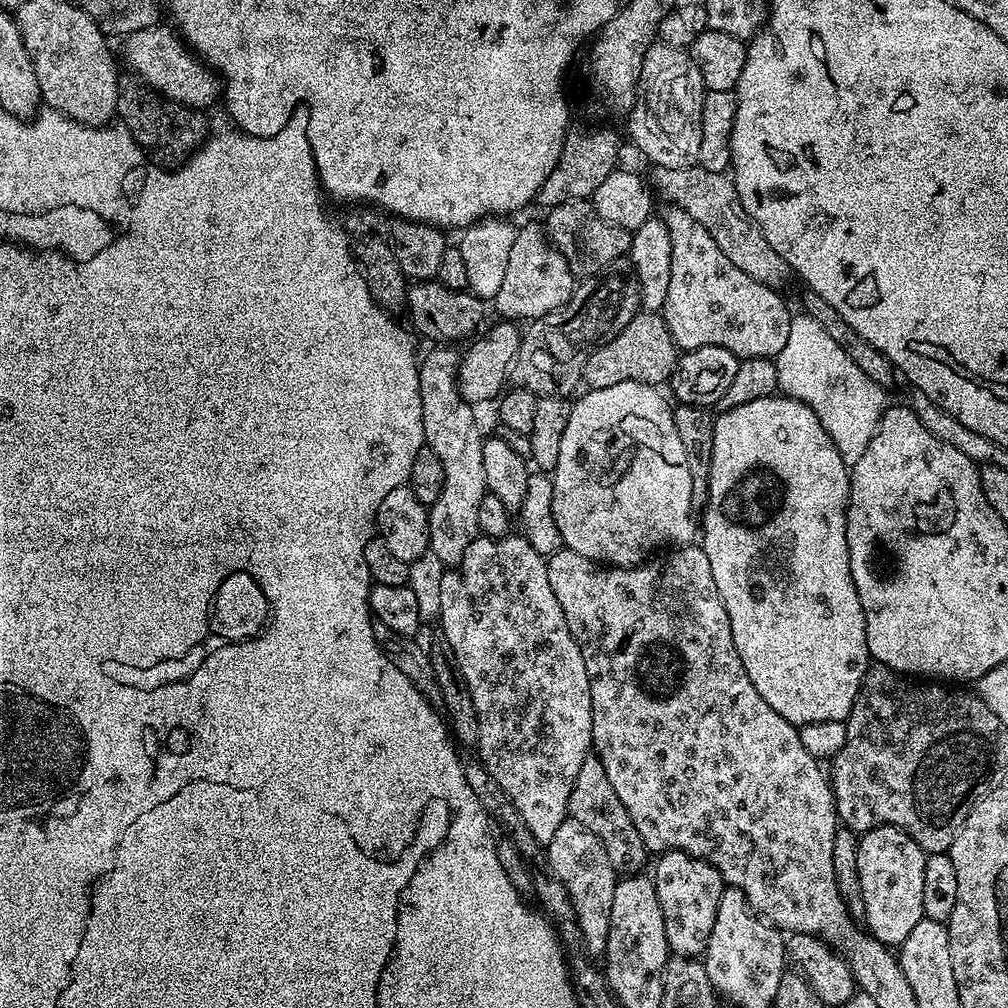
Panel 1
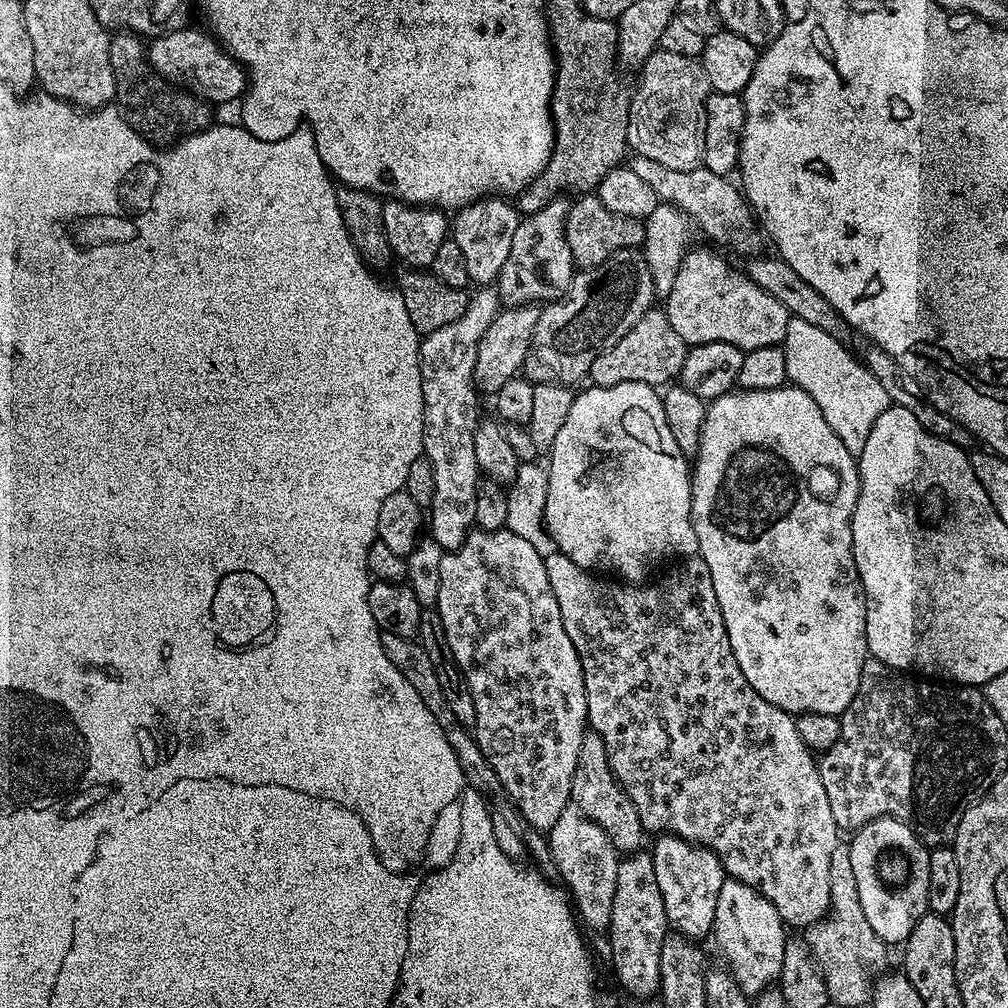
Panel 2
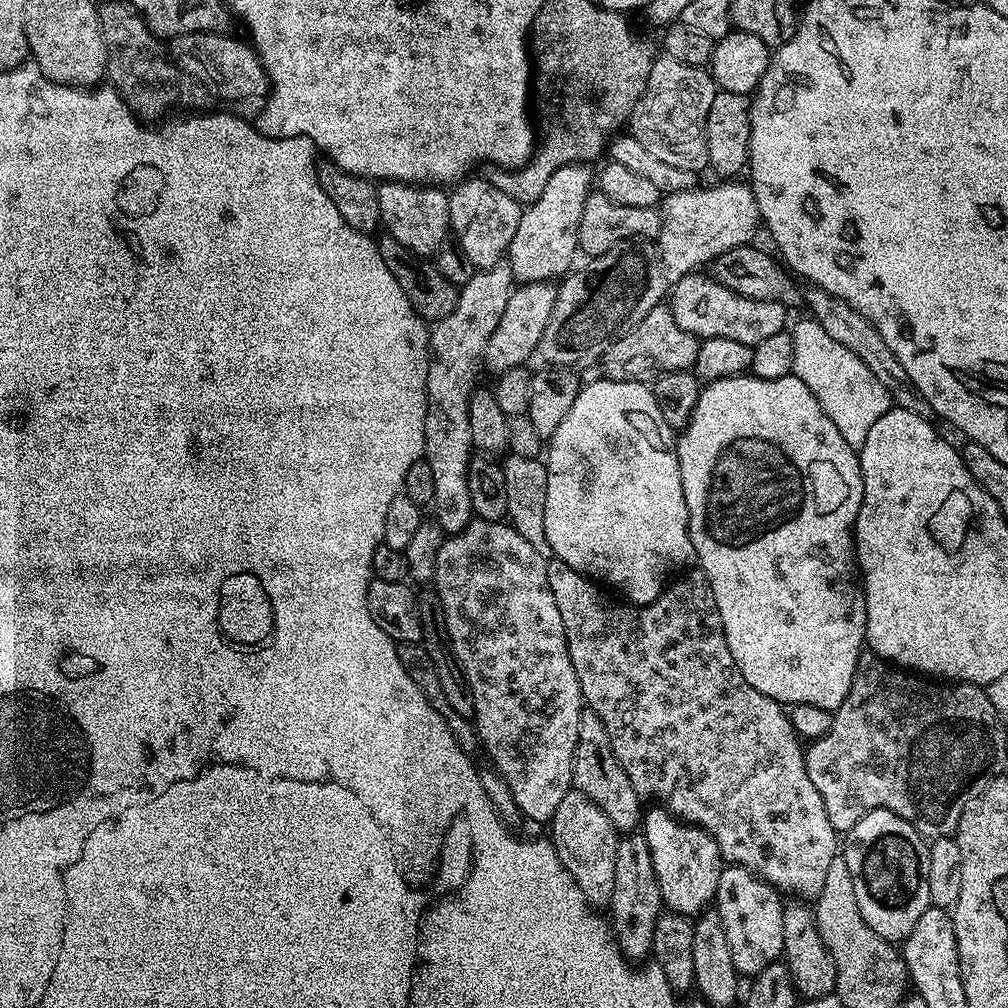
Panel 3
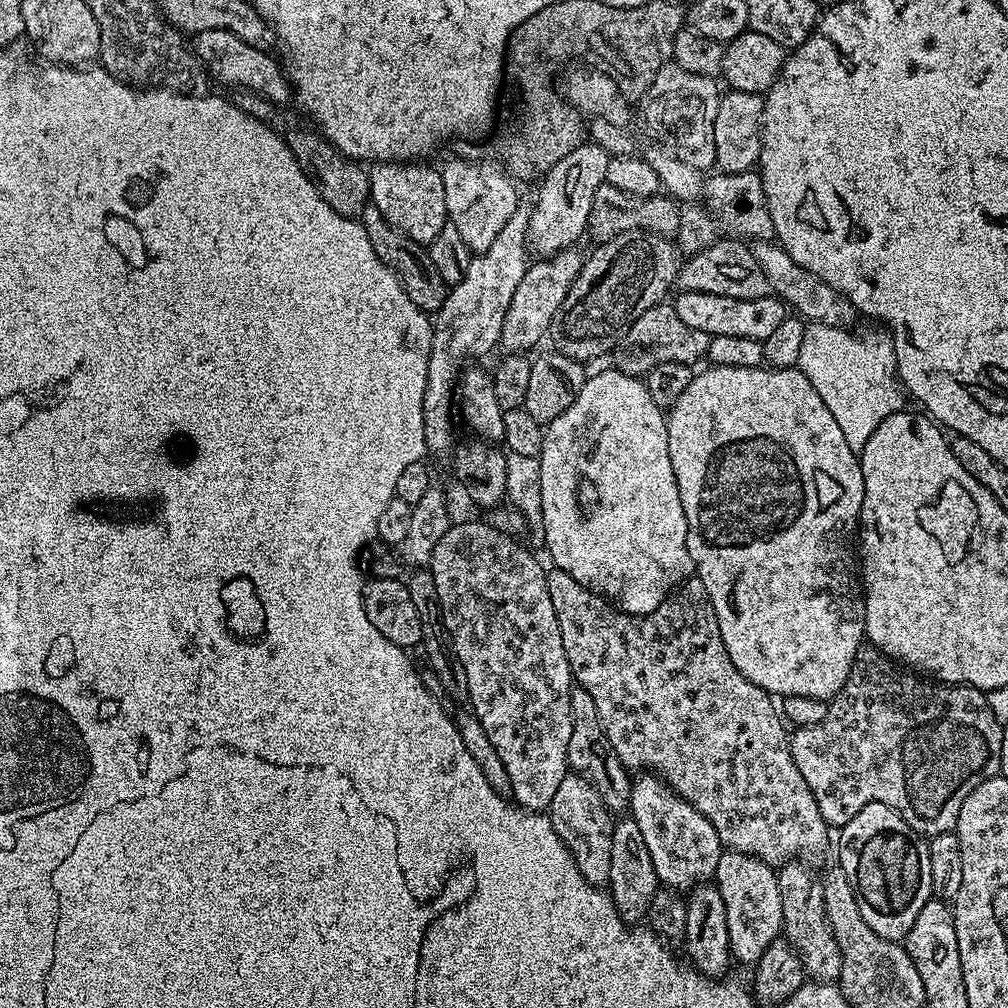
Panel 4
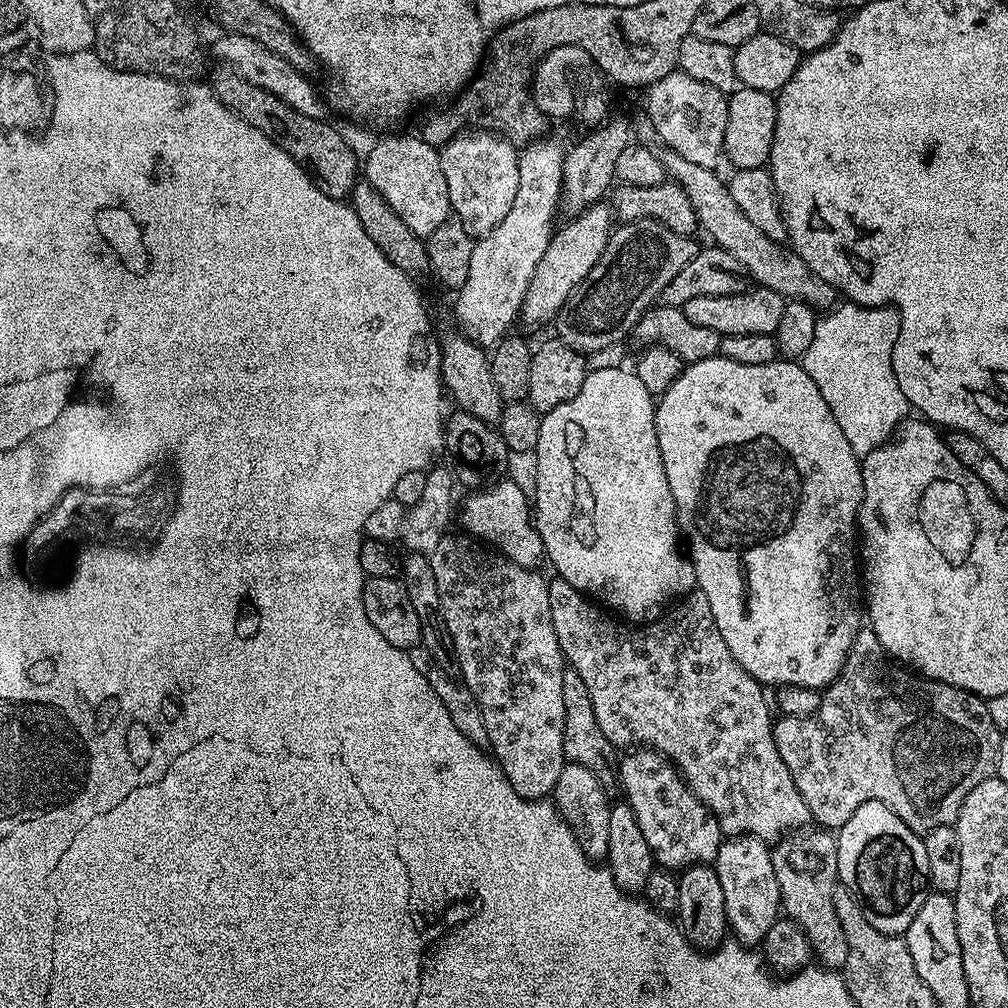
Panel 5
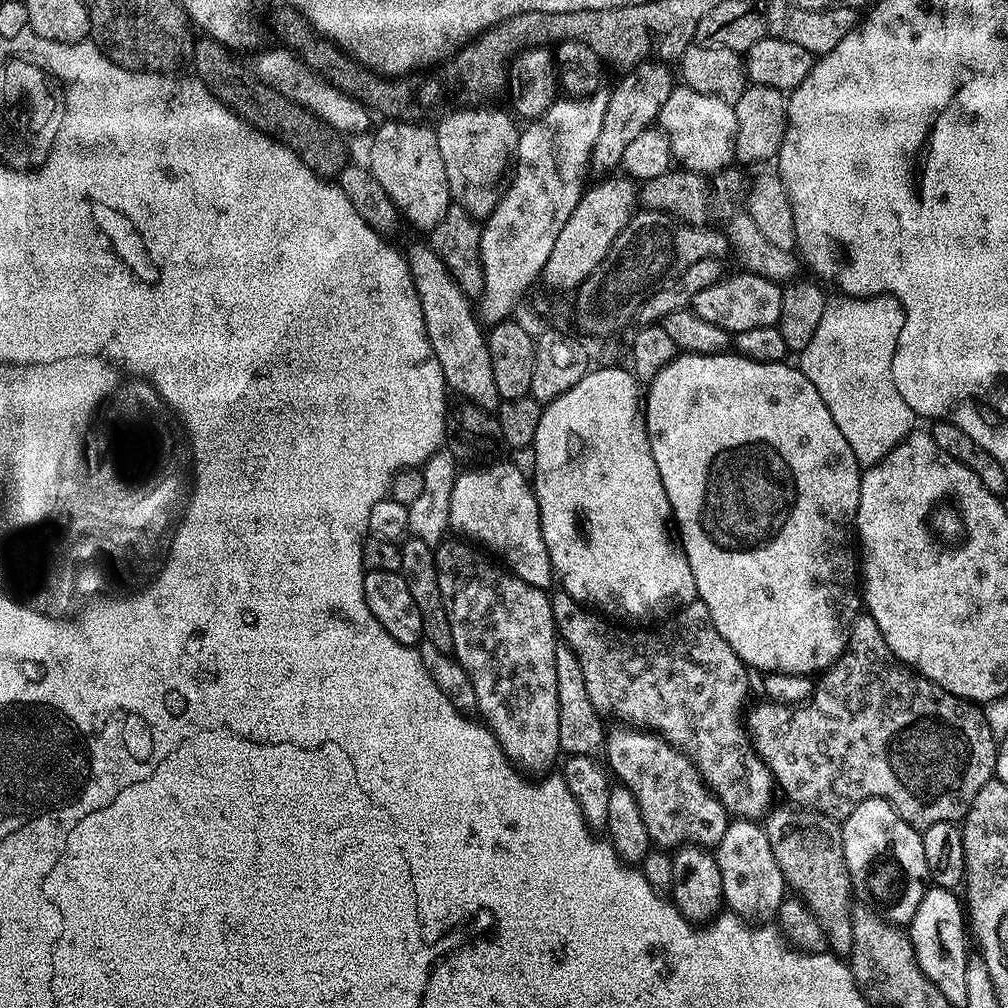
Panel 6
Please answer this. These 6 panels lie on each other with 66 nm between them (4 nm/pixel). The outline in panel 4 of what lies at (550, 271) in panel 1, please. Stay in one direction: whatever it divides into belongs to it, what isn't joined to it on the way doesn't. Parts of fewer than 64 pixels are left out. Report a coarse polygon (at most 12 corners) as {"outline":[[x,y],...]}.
{"outline":[[570,150],[543,177],[528,250],[547,258],[585,235],[610,157]]}

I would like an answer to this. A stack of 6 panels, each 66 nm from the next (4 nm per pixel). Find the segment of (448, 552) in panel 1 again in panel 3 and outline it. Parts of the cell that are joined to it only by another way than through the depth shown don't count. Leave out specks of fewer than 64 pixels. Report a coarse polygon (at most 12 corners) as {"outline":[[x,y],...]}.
{"outline":[[481,268],[435,321],[424,456],[434,523],[474,518],[468,403],[514,287]]}

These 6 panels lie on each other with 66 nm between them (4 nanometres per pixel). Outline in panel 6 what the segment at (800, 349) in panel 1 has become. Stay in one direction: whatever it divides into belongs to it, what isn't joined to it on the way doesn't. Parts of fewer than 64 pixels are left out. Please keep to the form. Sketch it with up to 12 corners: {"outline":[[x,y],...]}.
{"outline":[[832,294],[799,353],[854,458],[917,427],[898,298]]}

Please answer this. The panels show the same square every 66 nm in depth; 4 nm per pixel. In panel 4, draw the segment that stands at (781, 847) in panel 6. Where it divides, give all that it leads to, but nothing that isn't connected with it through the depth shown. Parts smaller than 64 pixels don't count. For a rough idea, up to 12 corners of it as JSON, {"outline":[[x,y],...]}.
{"outline":[[804,862],[779,869],[783,939],[804,975],[836,984],[842,950],[824,885]]}

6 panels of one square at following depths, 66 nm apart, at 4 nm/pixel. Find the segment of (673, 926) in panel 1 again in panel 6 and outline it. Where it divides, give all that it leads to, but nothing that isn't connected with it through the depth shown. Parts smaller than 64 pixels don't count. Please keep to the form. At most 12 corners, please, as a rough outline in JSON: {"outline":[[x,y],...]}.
{"outline":[[609,731],[607,767],[660,850],[715,849],[730,814],[654,732]]}

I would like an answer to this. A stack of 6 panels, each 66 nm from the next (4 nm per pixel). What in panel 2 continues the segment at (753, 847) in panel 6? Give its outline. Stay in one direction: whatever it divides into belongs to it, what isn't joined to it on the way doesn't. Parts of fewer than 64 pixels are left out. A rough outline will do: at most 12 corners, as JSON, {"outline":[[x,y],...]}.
{"outline":[[724,879],[710,936],[749,998],[779,981],[784,919]]}

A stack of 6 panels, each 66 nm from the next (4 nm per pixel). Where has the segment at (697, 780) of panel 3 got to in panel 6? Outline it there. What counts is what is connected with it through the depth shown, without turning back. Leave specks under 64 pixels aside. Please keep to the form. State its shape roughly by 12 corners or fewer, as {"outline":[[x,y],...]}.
{"outline":[[563,590],[559,639],[601,717],[654,732],[733,817],[774,779],[749,669],[697,598],[631,632]]}

